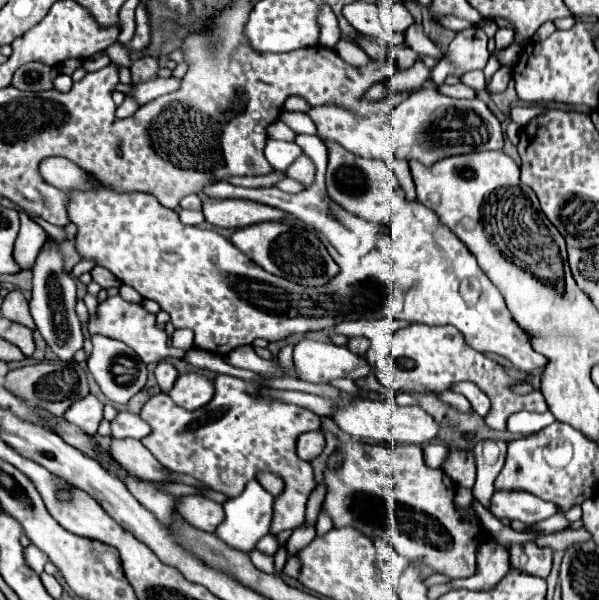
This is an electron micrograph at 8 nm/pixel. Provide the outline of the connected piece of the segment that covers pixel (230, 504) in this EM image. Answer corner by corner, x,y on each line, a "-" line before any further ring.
256,480
248,482
244,492
236,498
228,498
222,508
224,508
224,520
218,524
216,528
216,536
226,542
230,548
240,550
240,552
252,552
258,544
260,538
264,538
270,532
270,520
272,520
272,504
274,504
274,496
268,494

